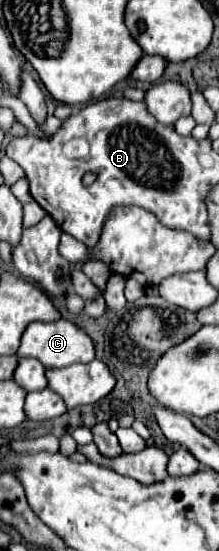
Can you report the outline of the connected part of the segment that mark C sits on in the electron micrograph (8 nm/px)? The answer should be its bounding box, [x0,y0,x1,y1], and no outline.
[17,319,95,369]

